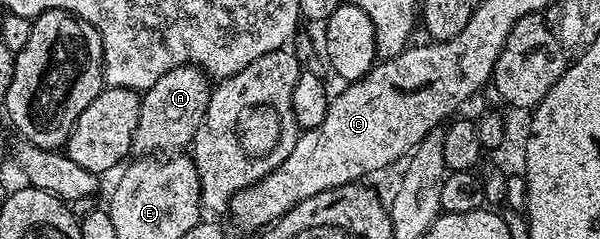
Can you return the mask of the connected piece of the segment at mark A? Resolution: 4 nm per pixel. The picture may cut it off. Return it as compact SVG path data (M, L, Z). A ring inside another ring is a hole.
M177 65L172 71L160 75L151 89L141 94L140 119L136 119L136 135L132 135L133 152L138 155L174 155L185 147L193 146L194 136L206 114L212 92L211 78L196 65Z

